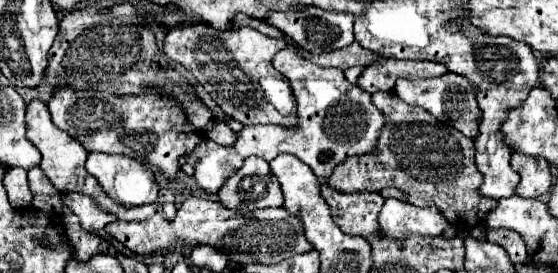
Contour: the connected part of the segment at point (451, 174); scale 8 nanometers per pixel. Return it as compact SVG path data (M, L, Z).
M376 92L372 94L372 102L386 116L386 128L380 132L376 156L344 160L328 182L342 192L380 192L384 186L394 186L400 188L414 206L436 206L444 218L462 232L478 226L498 201L479 193L483 176L474 164L474 140L438 122L424 108L404 104L394 92Z

